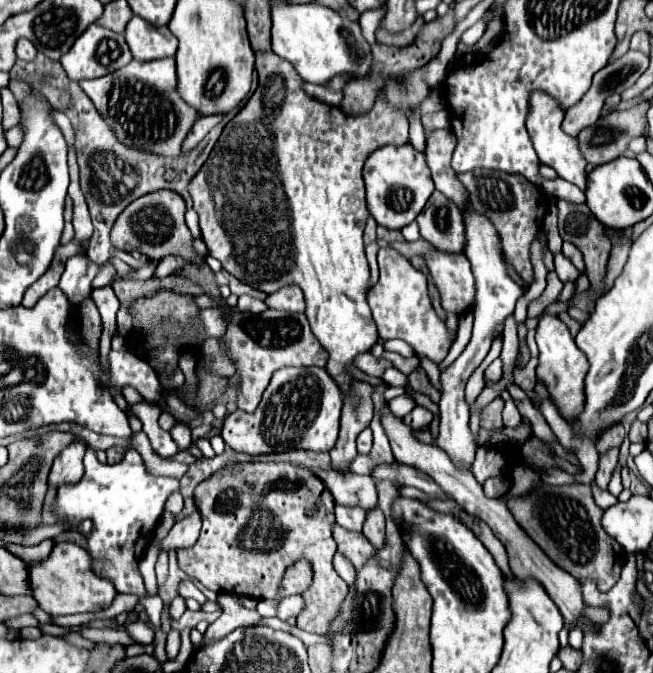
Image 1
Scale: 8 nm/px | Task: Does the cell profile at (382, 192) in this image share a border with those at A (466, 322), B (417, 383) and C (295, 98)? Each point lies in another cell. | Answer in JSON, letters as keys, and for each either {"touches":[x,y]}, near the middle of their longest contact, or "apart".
{"A":"apart","B":"apart","C":{"touches":[363,168]}}

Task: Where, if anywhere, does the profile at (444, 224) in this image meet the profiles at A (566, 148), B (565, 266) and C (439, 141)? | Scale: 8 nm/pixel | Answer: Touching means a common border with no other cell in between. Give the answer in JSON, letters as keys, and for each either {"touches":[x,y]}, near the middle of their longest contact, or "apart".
{"A":"apart","B":"apart","C":{"touches":[449,198]}}

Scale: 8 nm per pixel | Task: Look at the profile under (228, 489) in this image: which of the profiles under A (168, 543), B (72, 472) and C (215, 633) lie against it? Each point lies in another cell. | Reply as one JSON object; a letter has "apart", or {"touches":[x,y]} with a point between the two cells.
{"A":{"touches":[199,532]},"B":"apart","C":{"touches":[229,593]}}

